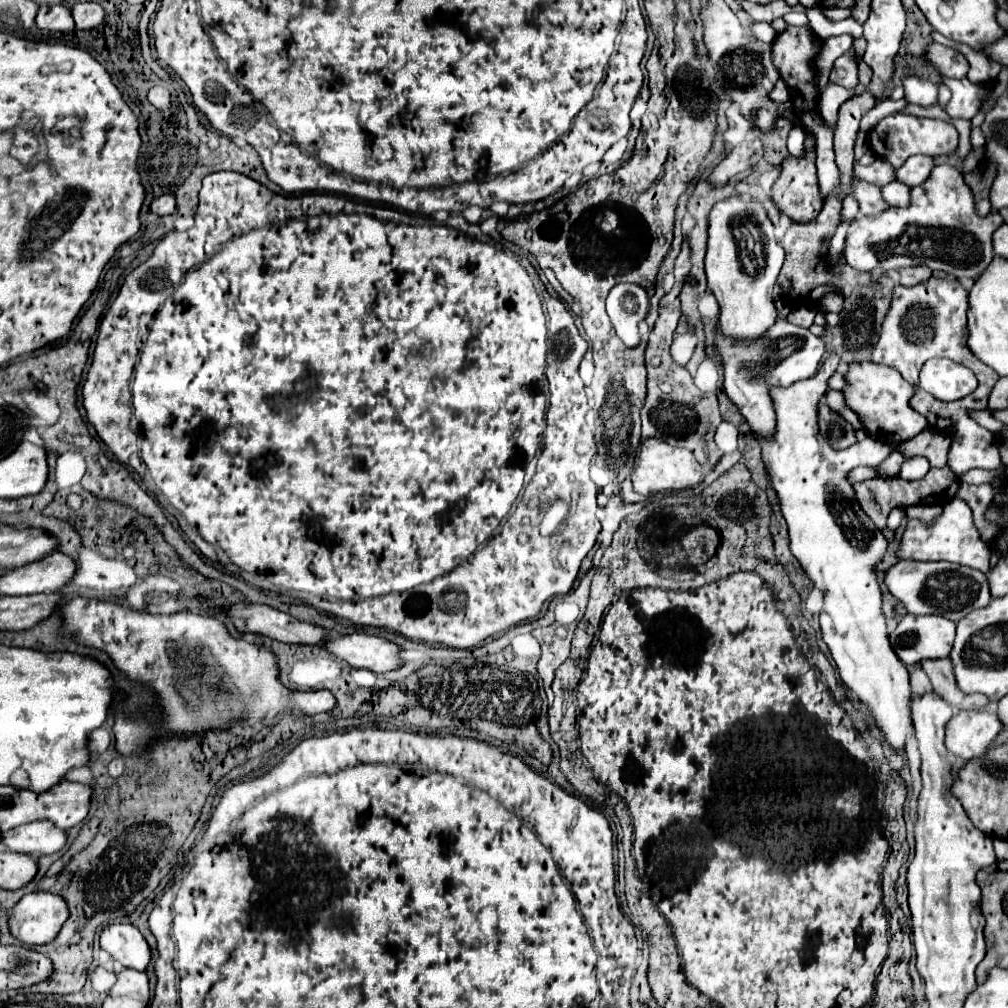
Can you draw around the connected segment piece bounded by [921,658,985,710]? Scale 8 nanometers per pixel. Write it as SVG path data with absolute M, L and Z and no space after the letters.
M939 658L939 660L921 660L921 668L925 670L925 674L929 676L931 684L933 684L933 692L935 696L947 700L953 708L959 710L967 710L967 708L983 708L985 700L979 702L979 698L975 696L967 696L963 694L957 684L955 684L955 676L953 676L953 666L949 658Z

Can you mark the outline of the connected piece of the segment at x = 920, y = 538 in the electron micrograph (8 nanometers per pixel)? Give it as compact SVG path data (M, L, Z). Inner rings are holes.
M953 498L945 510L931 520L931 524L923 524L921 520L907 520L907 528L905 534L901 538L897 556L901 560L945 560L945 562L955 562L955 564L963 564L963 566L971 566L975 570L981 570L983 574L989 572L989 552L991 548L979 540L979 532L973 526L973 518L971 518L971 508L961 500L961 498Z

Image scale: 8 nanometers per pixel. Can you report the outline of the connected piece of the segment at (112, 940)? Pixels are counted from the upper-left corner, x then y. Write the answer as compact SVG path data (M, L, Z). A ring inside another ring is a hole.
M131 924L107 926L101 932L101 948L133 970L145 970L151 962L151 948L145 936Z

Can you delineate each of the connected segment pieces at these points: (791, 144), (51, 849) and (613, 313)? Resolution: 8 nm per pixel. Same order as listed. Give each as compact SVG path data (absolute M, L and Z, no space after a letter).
M795 124L791 134L789 134L789 140L787 140L787 148L789 148L789 154L799 158L799 156L805 156L805 134L803 134L803 126L801 124Z
M37 820L3 832L1 844L11 852L27 852L31 856L55 854L67 844L67 832L47 824L47 820Z
M621 282L611 288L607 296L607 314L611 318L611 324L617 332L617 336L627 346L639 344L639 332L637 322L645 318L649 308L649 296L645 288L631 282Z

